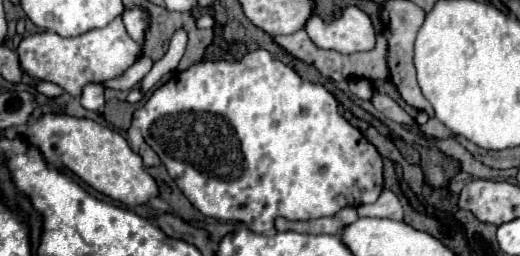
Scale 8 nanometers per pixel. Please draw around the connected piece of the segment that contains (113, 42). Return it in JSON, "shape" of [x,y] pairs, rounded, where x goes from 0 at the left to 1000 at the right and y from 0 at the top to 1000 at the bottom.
{"shape":[[[223,66],[204,105],[177,113],[150,145],[119,145],[100,121],[58,137],[35,176],[35,223],[46,285],[85,316],[100,316],[138,379],[154,379],[165,332],[204,324],[231,301],[246,262],[254,262],[265,223],[273,223],[273,176],[250,152],[238,113],[235,66]]]}

